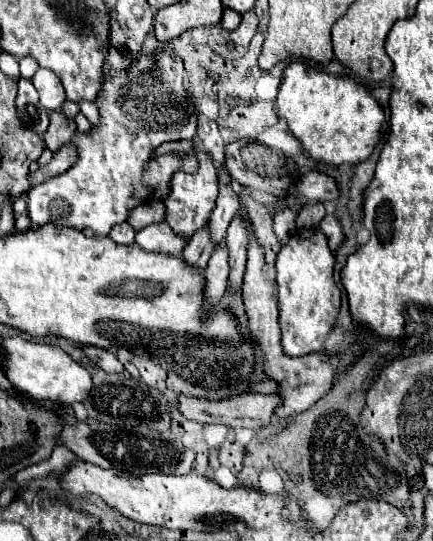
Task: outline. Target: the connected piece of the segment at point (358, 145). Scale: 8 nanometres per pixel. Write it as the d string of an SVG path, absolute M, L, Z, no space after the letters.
M290 62L286 66L282 74L282 86L276 98L276 108L278 108L278 116L288 122L288 130L302 142L304 152L308 156L326 164L336 164L336 166L344 162L352 162L352 164L364 162L372 154L374 146L380 142L382 126L386 122L382 104L372 96L366 84L362 84L360 80L352 76L328 74L306 62Z

